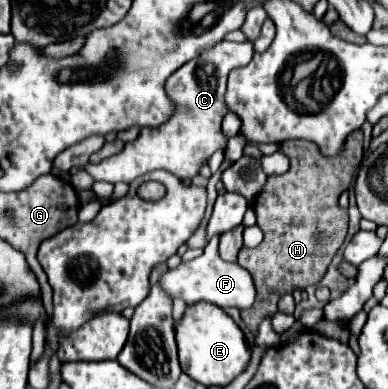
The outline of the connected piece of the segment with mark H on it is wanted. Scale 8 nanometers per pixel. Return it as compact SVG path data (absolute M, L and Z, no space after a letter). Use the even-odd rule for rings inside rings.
M361 130L349 134L337 156L321 156L321 150L307 140L287 140L281 144L281 152L291 158L285 182L269 176L253 202L257 226L264 233L263 242L257 248L241 248L237 260L239 266L245 266L245 270L251 272L257 290L253 306L241 310L241 318L251 330L255 330L265 316L277 312L277 300L283 294L293 292L297 286L305 288L319 284L323 278L321 262L323 274L327 272L331 258L347 234L347 212L337 206L337 200L341 192L349 188L351 172L361 164L363 134ZM301 204L305 204L305 216Z

